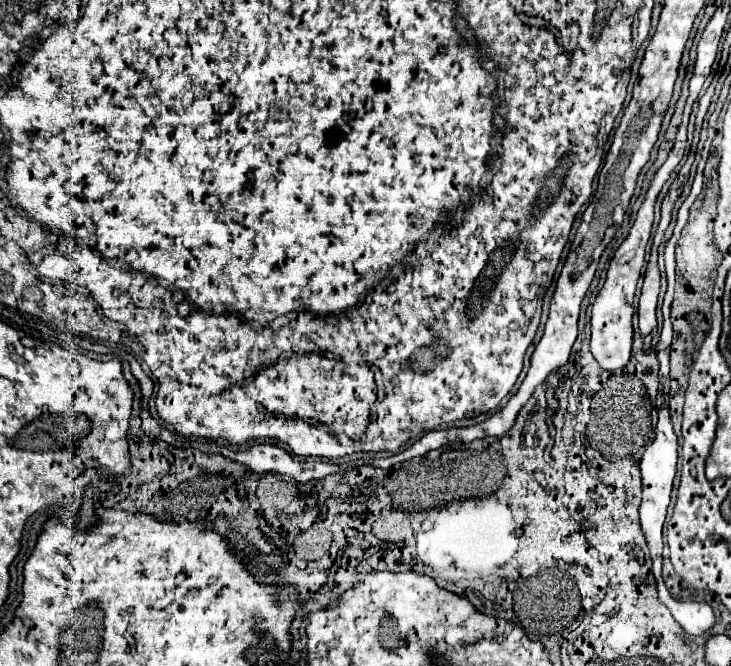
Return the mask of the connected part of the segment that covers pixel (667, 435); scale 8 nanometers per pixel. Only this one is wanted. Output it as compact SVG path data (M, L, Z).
M660 411L660 419L656 425L656 439L650 443L650 447L646 449L640 469L642 469L642 505L640 505L640 525L642 531L646 535L646 543L648 549L652 553L652 561L654 561L654 575L658 579L658 589L664 587L664 579L662 579L662 523L666 517L666 509L670 505L670 491L672 491L672 481L676 475L676 433L672 429L670 423L670 411Z

